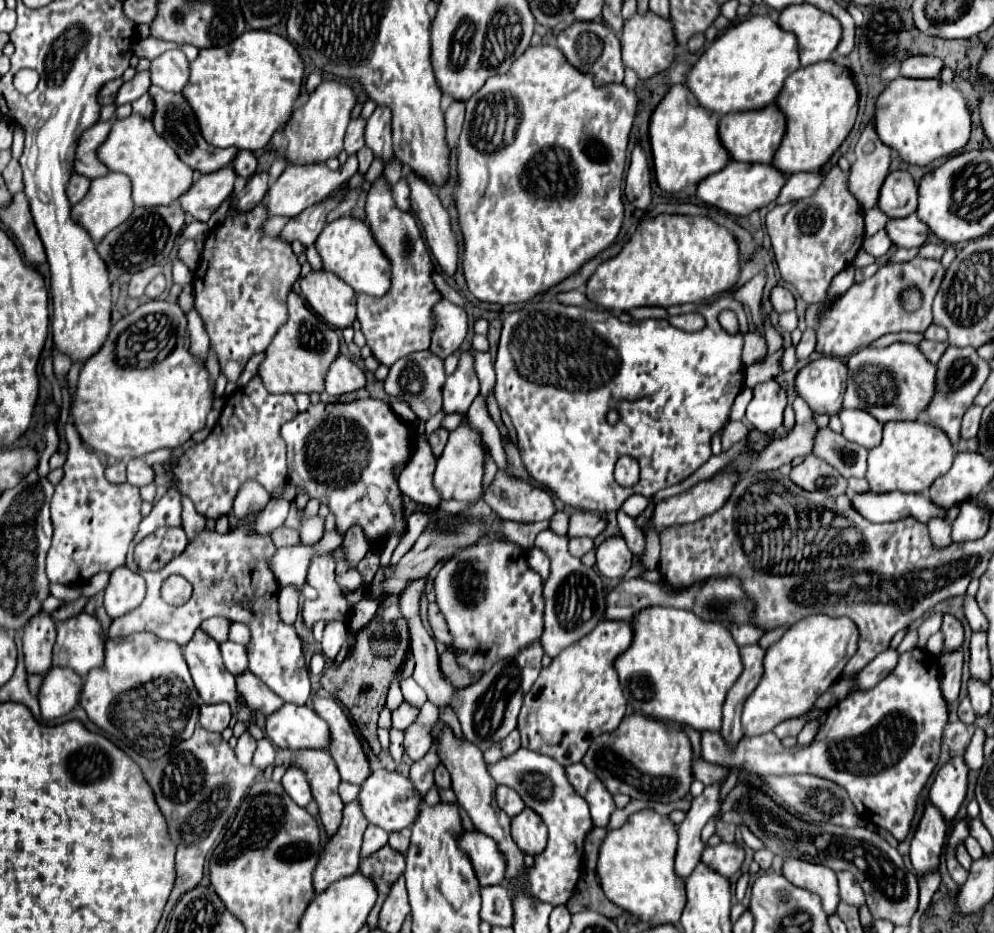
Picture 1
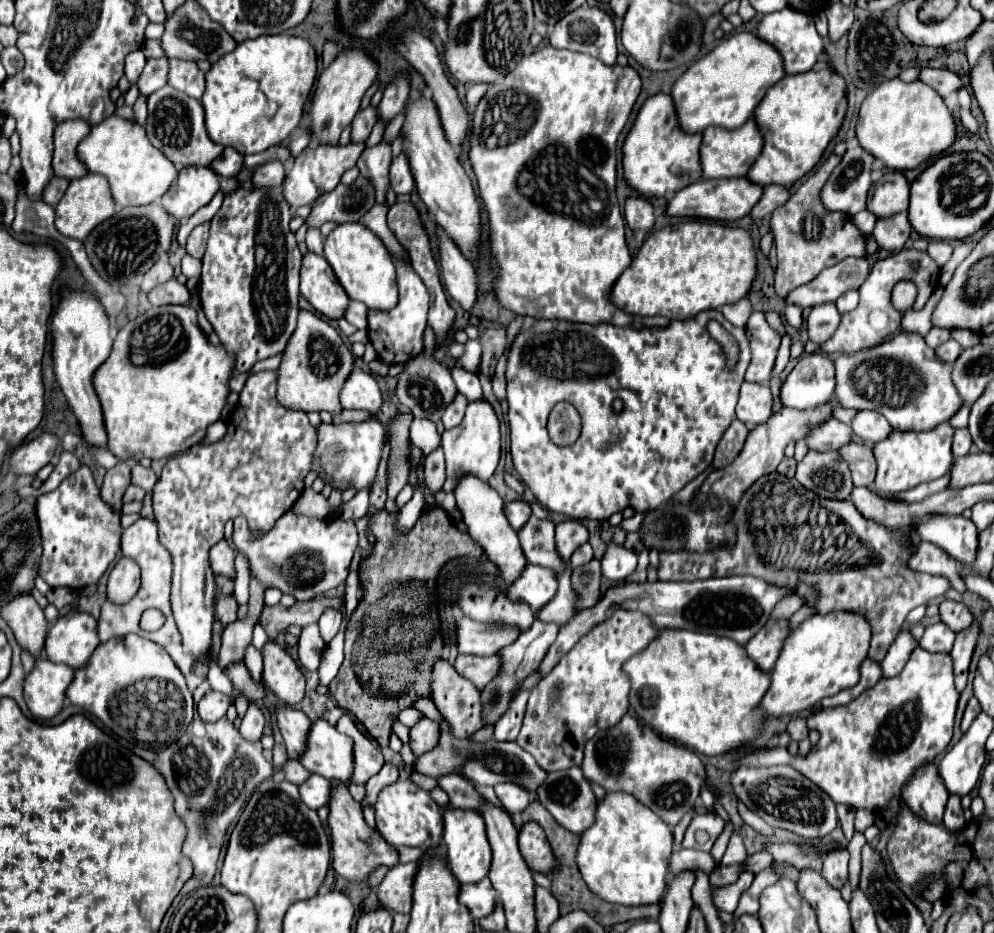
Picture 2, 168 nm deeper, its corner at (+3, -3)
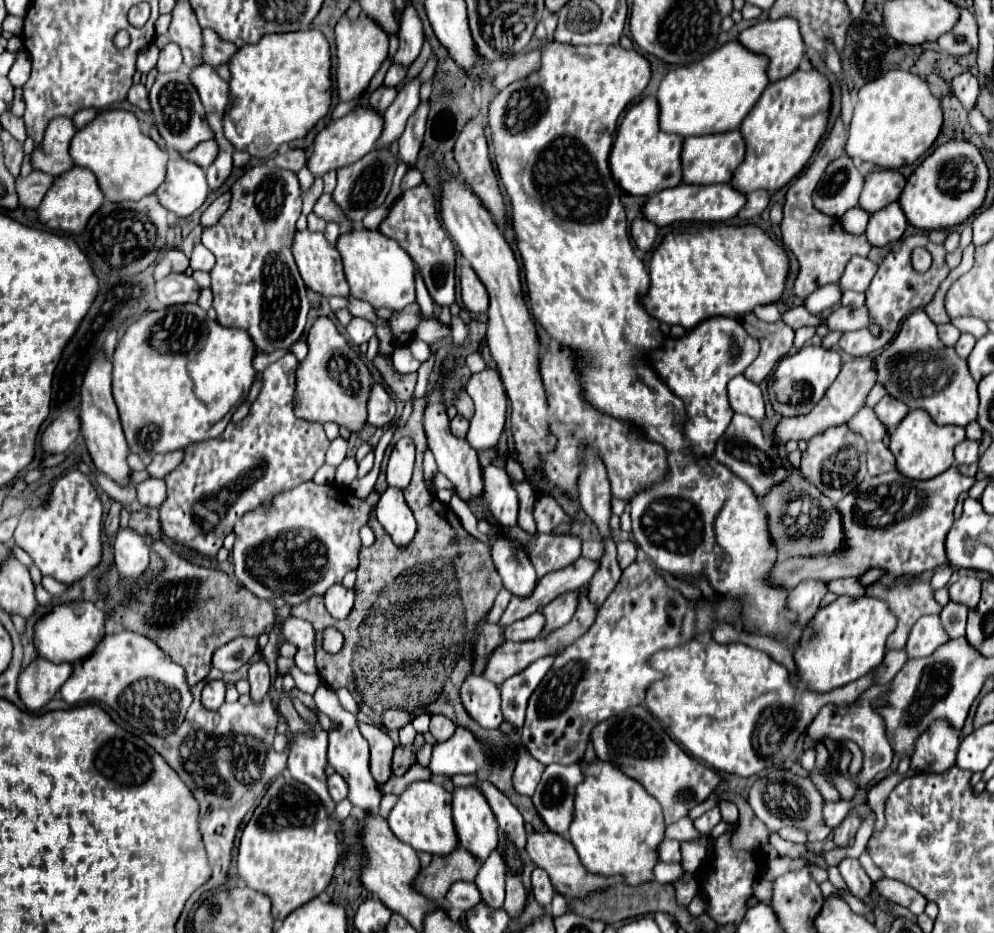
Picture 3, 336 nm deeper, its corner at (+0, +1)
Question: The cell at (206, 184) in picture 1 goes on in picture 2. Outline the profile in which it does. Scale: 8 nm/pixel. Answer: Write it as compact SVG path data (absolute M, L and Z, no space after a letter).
M184 166L178 170L176 184L162 196L162 208L176 220L184 220L206 206L218 188L218 176L210 168Z

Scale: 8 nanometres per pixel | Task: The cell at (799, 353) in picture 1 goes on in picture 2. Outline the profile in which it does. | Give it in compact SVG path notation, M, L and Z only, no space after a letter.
M820 304L812 308L808 316L808 334L810 340L816 344L824 344L838 328L840 324L840 312L836 310L836 304Z

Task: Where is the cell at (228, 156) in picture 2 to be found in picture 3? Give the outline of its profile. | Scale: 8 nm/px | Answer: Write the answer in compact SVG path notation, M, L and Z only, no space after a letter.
M207 140L203 144L199 144L197 148L193 148L191 152L187 152L183 158L199 164L203 170L207 170L213 162L215 162L215 156L219 154L219 144L215 144L215 140Z

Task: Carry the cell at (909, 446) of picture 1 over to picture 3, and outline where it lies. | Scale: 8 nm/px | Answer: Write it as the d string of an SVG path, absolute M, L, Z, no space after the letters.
M913 410L909 412L901 424L891 432L891 452L895 456L899 472L903 476L911 476L911 480L927 480L931 476L943 474L947 468L953 466L953 448L965 438L965 428L947 424L947 426L937 426L931 422L929 414L925 410Z

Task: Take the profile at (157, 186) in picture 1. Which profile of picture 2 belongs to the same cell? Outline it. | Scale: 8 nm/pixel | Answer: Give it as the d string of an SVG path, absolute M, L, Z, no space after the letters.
M108 116L94 124L90 134L78 144L76 152L88 172L108 178L114 204L120 208L154 202L156 198L162 198L170 184L176 180L174 164L150 144L144 128L134 120L120 116Z

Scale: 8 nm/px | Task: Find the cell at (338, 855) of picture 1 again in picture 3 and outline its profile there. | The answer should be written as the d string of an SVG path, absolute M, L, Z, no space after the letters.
M417 734L413 746L407 746L407 748L395 748L395 754L393 754L393 764L391 764L391 770L393 770L393 776L403 776L409 766L415 762L415 750L423 744L423 738L421 734Z

